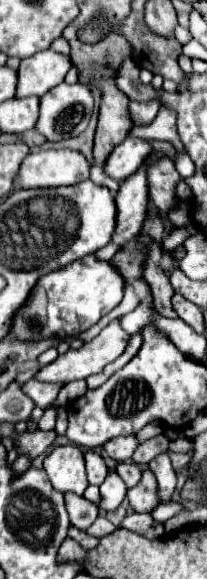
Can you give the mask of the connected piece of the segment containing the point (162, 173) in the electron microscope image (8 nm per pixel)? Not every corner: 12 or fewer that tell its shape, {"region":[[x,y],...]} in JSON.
{"region":[[168,156],[146,168],[150,200],[160,212],[174,208],[180,174]]}

